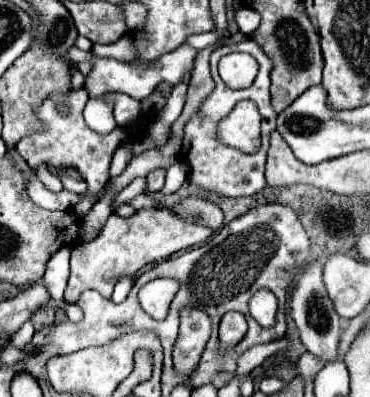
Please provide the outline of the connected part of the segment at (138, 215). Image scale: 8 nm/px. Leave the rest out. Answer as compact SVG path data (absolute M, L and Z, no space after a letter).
M151 207L151 209L139 209L129 217L119 217L113 213L107 219L105 227L101 229L99 237L81 245L79 249L73 249L71 277L69 277L69 285L65 289L65 301L75 303L85 289L95 289L103 297L111 297L115 283L123 275L137 275L137 271L143 269L147 263L159 263L159 261L167 259L169 255L189 249L189 247L195 247L211 237L213 231L209 227L171 217L171 215L167 215L167 211L169 209Z

